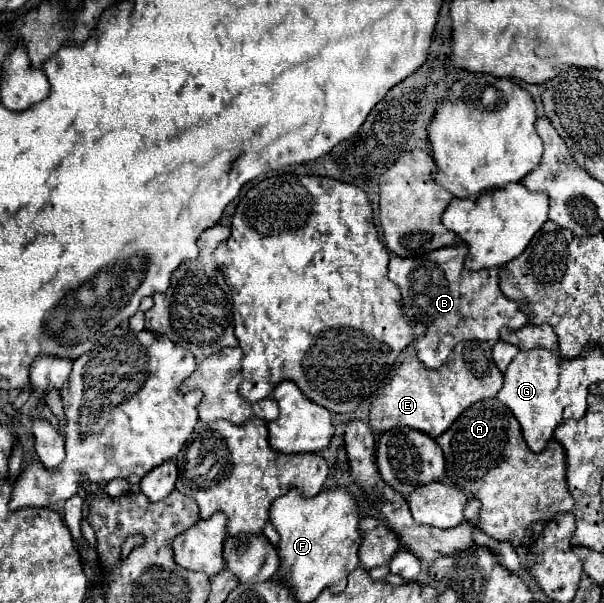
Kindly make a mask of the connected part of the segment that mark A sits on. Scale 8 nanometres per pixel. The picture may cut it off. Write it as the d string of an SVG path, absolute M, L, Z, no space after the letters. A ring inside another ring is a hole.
M484 399L480 403L474 403L436 441L444 449L448 477L460 489L472 493L476 499L482 501L478 525L486 535L490 535L496 541L508 541L514 547L518 545L528 547L540 537L542 529L546 527L544 525L546 521L550 521L556 513L574 509L574 497L570 495L568 485L566 485L564 447L556 439L552 439L542 453L532 453L528 445L524 443L524 435L522 435L522 429L516 417L512 415L512 411L506 405L500 405L498 399Z

